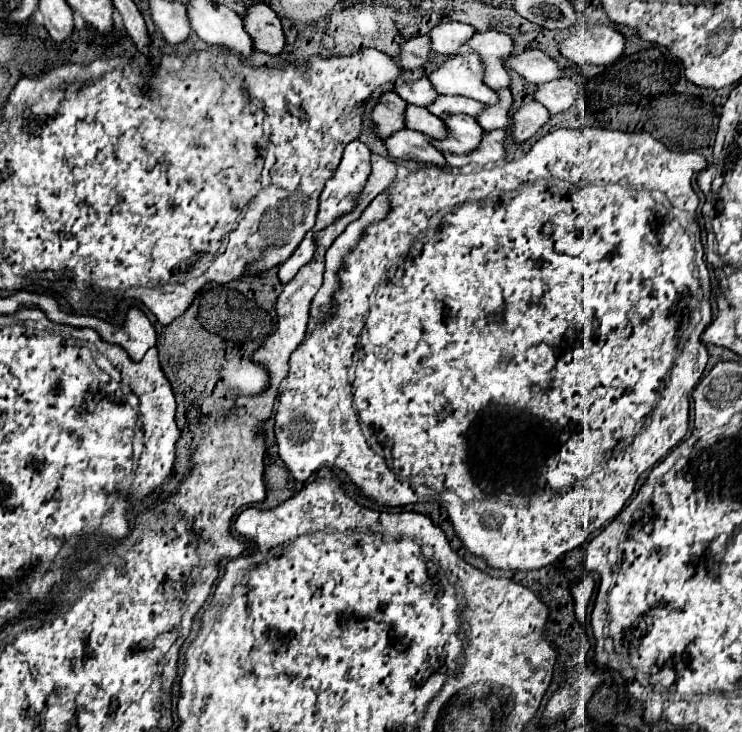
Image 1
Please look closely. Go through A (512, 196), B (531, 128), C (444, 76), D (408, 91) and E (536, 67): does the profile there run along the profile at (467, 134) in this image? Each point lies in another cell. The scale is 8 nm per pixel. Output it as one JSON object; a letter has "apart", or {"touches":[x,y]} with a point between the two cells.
{"A":"apart","B":"apart","C":"apart","D":"apart","E":"apart"}

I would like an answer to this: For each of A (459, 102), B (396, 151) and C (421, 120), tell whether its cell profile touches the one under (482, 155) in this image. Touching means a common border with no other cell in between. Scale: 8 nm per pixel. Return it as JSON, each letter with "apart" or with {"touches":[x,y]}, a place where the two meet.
{"A":"apart","B":{"touches":[445,158]},"C":"apart"}

